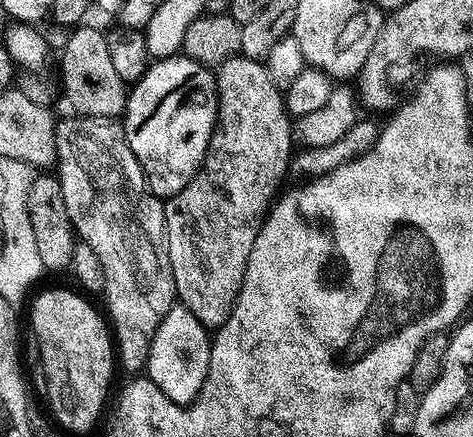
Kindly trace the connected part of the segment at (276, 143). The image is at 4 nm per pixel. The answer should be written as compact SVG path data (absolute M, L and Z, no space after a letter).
M237 55L226 59L215 74L218 116L204 164L189 185L164 201L164 234L168 237L170 267L174 271L179 304L188 308L196 323L212 331L226 323L238 299L250 263L250 251L254 251L254 239L258 239L264 218L281 192L280 180L289 176L294 152L294 121L284 106L283 92L270 79L264 61Z

